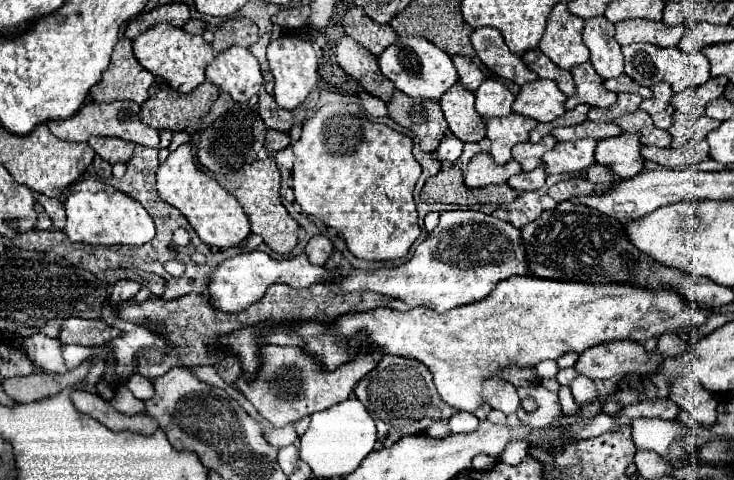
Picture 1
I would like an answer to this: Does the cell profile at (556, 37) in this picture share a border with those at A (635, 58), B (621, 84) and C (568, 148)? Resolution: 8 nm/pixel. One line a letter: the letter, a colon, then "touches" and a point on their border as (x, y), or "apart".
A: apart
B: apart
C: apart

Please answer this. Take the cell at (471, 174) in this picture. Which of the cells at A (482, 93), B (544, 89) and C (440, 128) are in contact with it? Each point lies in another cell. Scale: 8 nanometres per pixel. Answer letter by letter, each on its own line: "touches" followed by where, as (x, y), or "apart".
A: apart
B: apart
C: apart

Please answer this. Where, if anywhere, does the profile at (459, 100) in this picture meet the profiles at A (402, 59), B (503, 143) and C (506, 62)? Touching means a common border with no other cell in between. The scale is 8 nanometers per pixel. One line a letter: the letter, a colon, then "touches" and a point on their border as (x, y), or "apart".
A: touches (447, 90)
B: touches (485, 128)
C: apart

